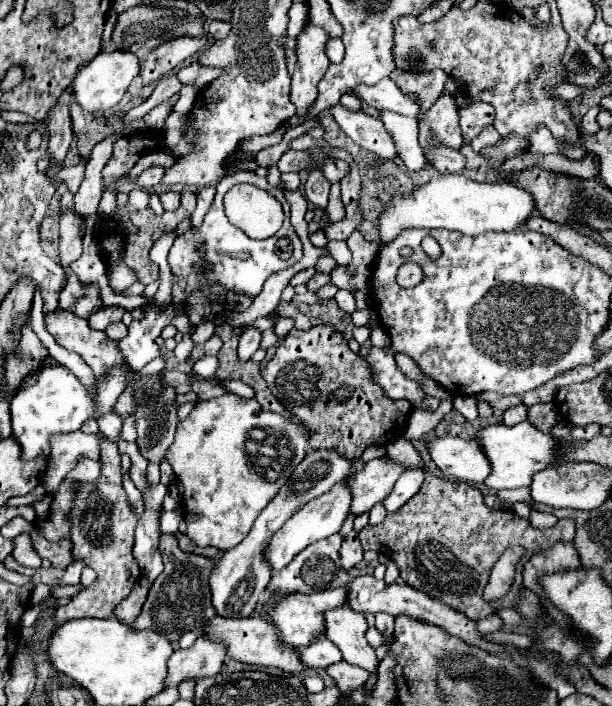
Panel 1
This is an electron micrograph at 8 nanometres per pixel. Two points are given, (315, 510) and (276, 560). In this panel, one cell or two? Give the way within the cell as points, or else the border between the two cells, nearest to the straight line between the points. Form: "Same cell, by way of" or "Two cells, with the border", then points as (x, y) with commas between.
Same cell, by way of (277, 553)

